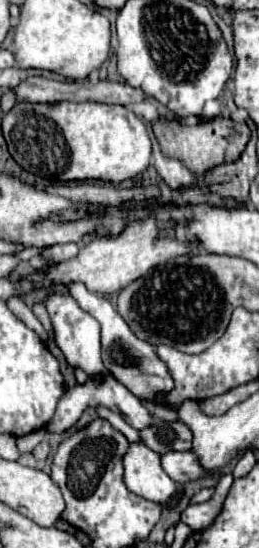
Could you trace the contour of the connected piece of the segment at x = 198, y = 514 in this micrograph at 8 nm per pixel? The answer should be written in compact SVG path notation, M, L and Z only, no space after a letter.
M225 473L219 479L219 491L215 491L213 497L205 503L187 505L181 513L181 521L187 523L193 531L203 531L209 525L213 525L213 521L219 517L219 513L223 509L223 503L225 503L225 497L227 497L231 485L233 485L233 475Z

